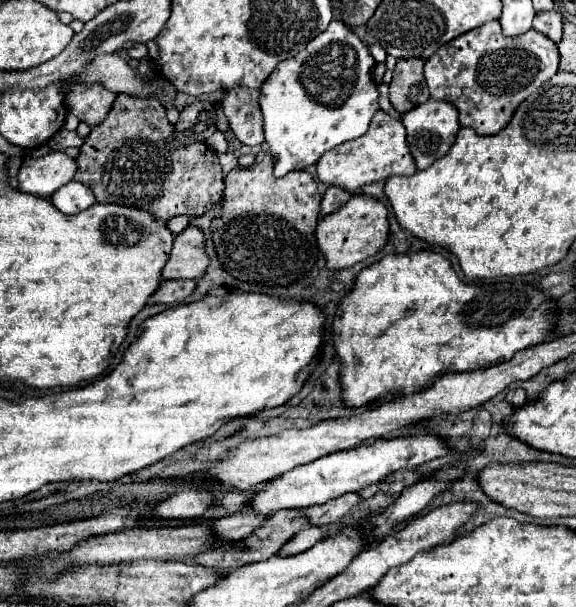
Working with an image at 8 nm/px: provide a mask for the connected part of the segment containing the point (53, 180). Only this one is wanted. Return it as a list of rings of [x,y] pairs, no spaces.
[[[51,152],[41,158],[25,158],[17,174],[19,190],[41,198],[51,198],[61,186],[73,180],[77,164],[65,152]]]

